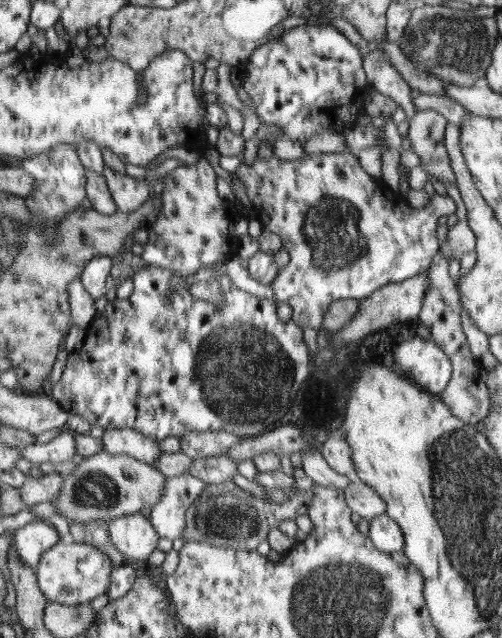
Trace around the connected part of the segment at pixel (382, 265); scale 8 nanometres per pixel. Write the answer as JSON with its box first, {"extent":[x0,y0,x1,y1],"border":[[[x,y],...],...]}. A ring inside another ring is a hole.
{"extent":[234,152,457,332],"border":[[[320,152],[294,161],[278,159],[274,156],[268,160],[260,160],[257,156],[253,166],[246,166],[243,155],[242,163],[234,173],[236,173],[236,176],[246,186],[248,197],[252,202],[252,214],[259,219],[263,228],[269,229],[278,235],[281,239],[281,244],[290,256],[288,265],[280,269],[280,271],[278,270],[274,281],[272,281],[272,285],[270,285],[274,292],[274,301],[276,303],[286,303],[292,308],[292,324],[298,324],[302,329],[312,327],[312,329],[319,332],[322,320],[324,320],[324,314],[328,312],[328,308],[334,302],[350,298],[362,301],[362,299],[368,298],[374,291],[381,289],[384,285],[406,281],[430,269],[433,257],[439,251],[438,238],[436,238],[438,219],[442,216],[449,216],[457,210],[457,206],[450,196],[440,196],[437,193],[431,196],[430,201],[423,208],[412,208],[403,195],[400,195],[399,191],[388,187],[379,177],[374,177],[366,173],[366,170],[360,165],[357,156],[351,152]]]}

